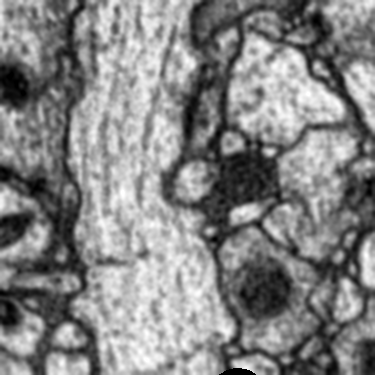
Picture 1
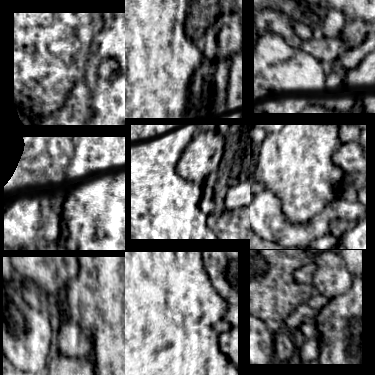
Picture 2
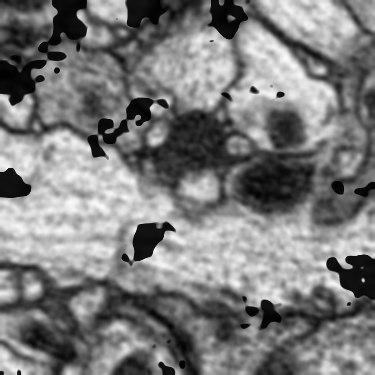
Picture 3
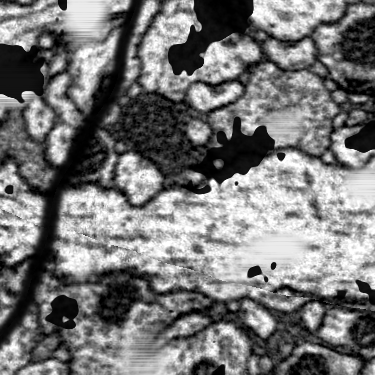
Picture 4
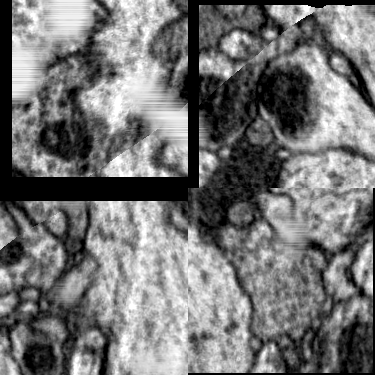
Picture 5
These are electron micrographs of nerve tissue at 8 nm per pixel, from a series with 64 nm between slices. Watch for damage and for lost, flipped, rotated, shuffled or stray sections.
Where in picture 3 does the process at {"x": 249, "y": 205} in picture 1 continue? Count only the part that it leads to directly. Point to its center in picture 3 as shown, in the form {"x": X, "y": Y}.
{"x": 156, "y": 135}

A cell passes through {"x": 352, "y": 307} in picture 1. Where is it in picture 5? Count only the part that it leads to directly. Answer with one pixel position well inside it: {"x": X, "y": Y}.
{"x": 336, "y": 276}

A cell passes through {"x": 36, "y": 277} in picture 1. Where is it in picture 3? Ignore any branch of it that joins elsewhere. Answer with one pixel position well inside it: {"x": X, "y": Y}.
{"x": 82, "y": 306}

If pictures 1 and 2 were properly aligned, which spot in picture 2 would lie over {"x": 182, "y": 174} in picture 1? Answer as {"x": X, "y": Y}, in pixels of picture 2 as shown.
{"x": 197, "y": 148}

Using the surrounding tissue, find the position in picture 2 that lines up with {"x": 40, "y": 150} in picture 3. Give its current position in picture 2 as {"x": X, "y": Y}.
{"x": 202, "y": 326}

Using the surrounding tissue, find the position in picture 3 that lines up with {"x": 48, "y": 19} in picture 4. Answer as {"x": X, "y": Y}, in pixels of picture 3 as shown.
{"x": 367, "y": 66}

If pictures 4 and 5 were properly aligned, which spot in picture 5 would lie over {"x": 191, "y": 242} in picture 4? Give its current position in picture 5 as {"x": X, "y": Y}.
{"x": 128, "y": 235}

